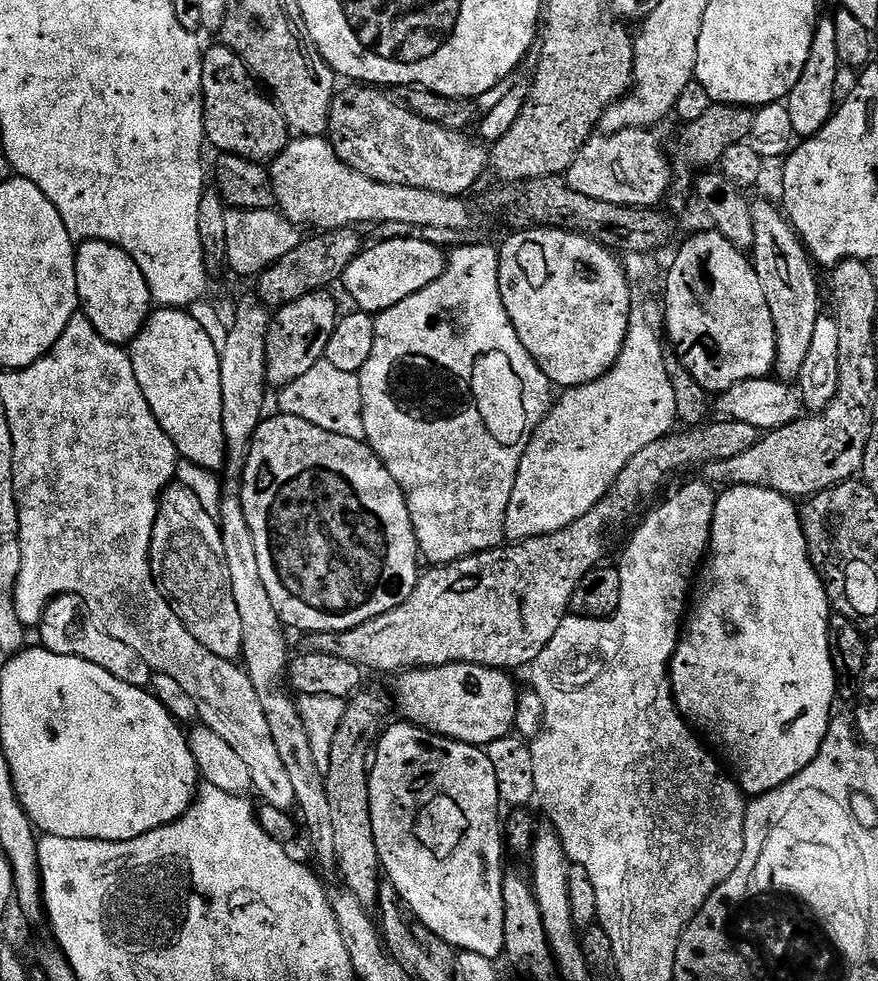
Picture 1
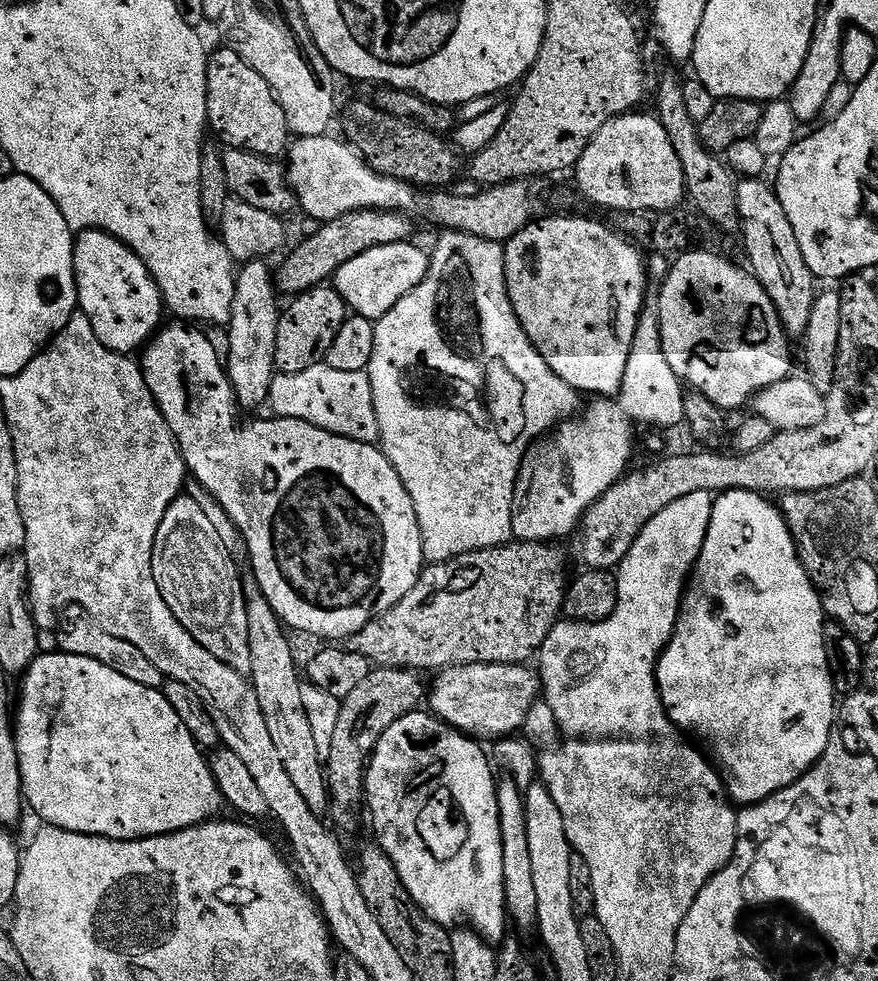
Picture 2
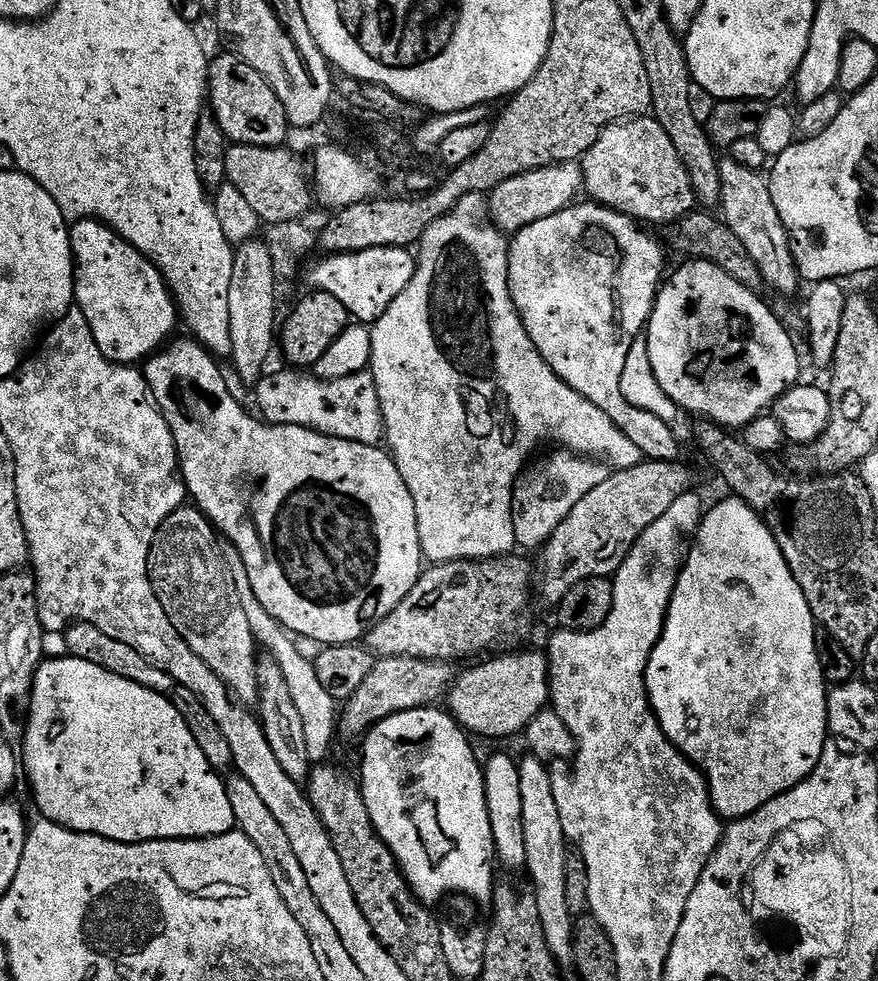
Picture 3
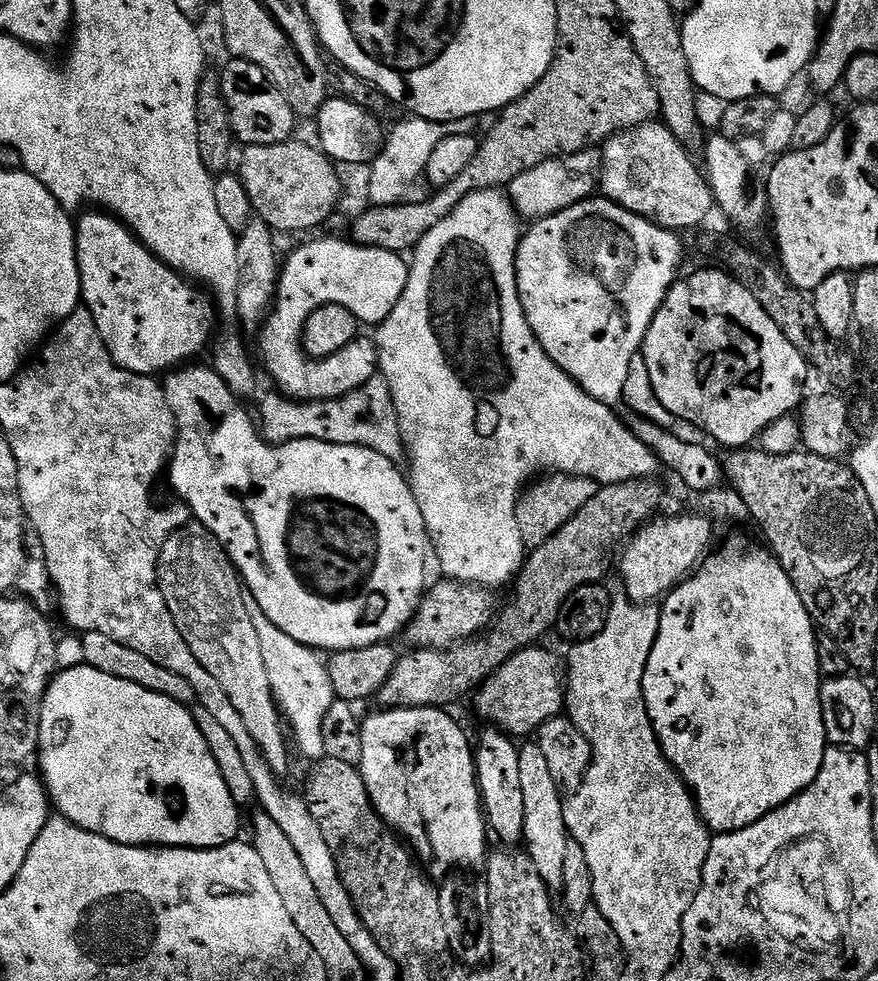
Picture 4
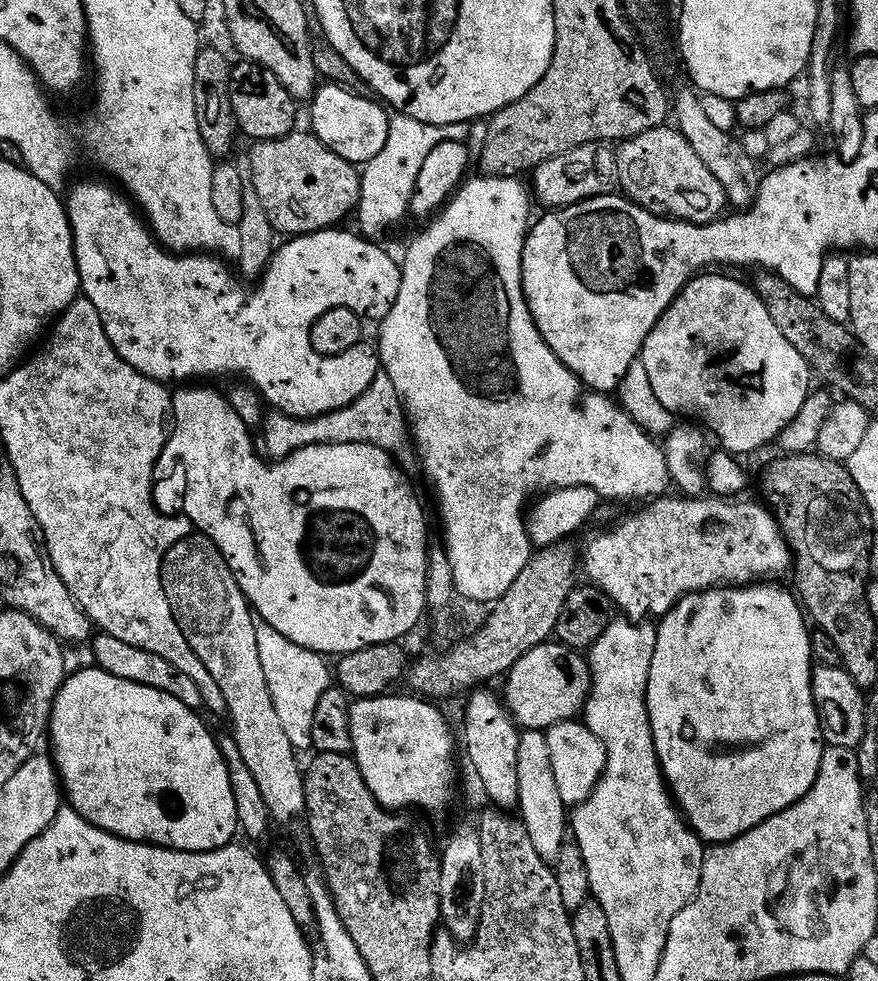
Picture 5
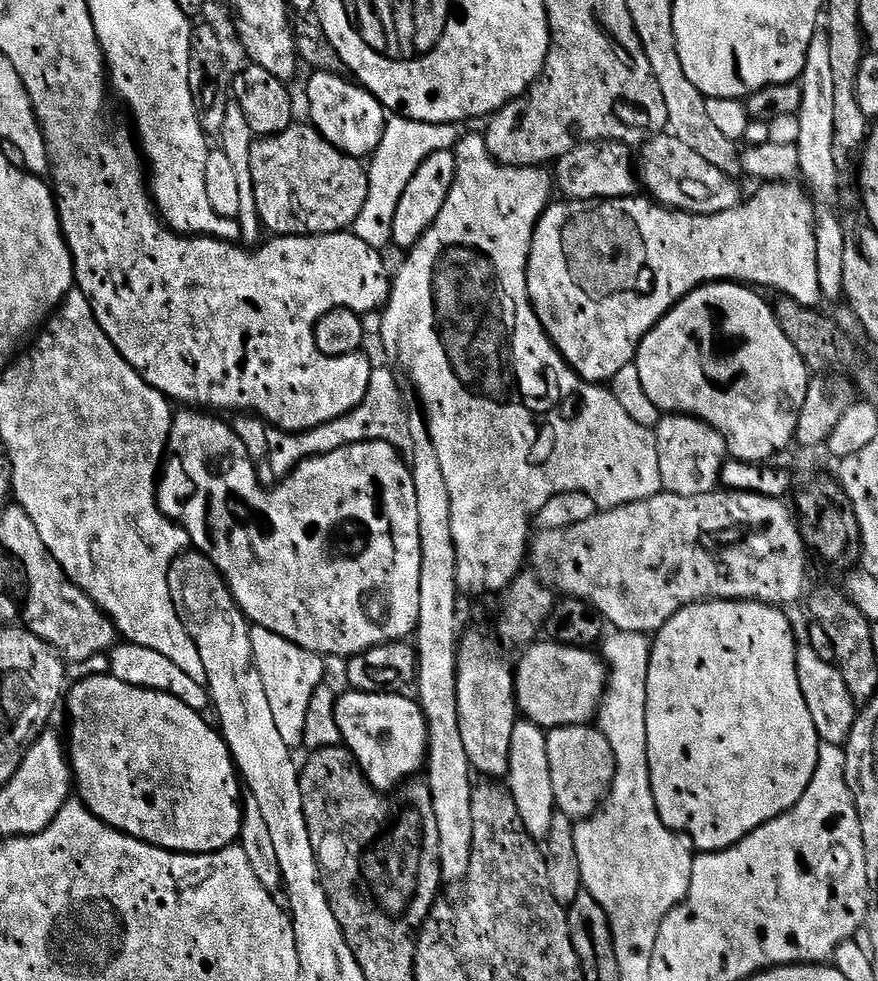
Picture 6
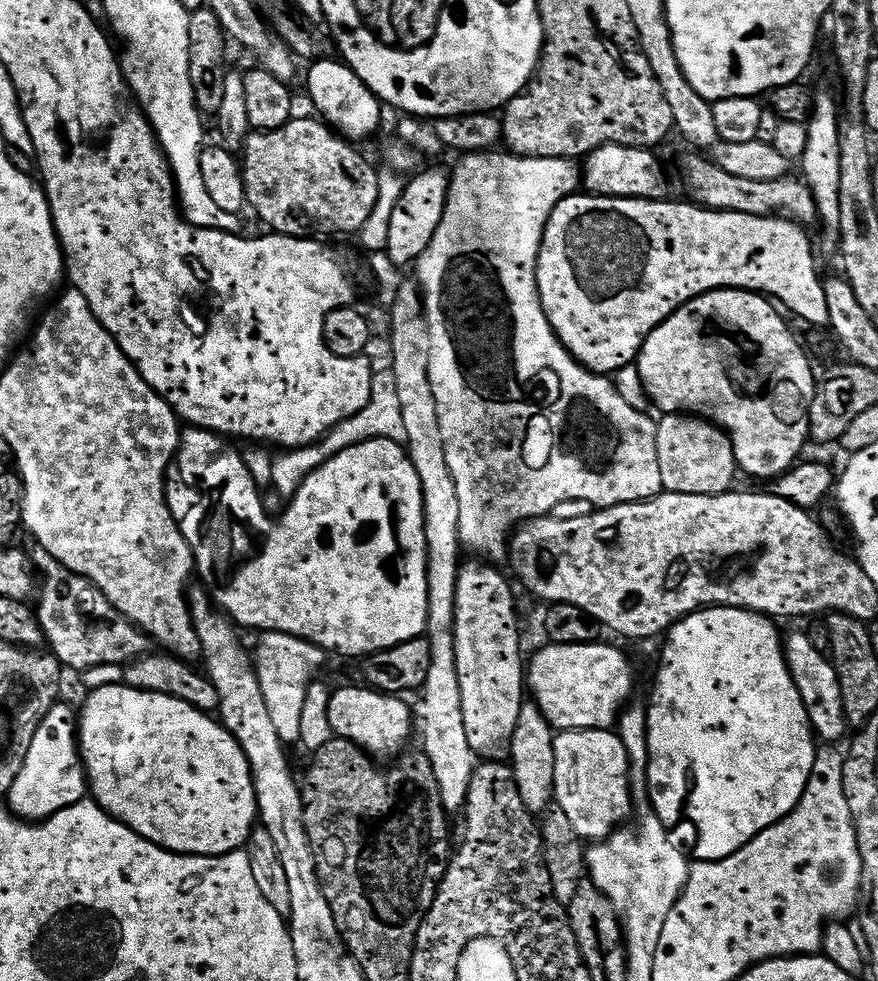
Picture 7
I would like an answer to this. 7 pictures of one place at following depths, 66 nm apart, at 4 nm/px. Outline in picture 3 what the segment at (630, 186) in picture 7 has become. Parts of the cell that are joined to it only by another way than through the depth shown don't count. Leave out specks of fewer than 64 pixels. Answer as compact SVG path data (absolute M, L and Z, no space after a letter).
M579 163L551 164L518 174L518 178L510 178L493 192L487 193L486 212L491 223L501 232L515 234L534 222L542 222L542 218L550 218L550 214L558 214L562 209L572 207L577 203L579 196L576 195L583 192L584 169Z

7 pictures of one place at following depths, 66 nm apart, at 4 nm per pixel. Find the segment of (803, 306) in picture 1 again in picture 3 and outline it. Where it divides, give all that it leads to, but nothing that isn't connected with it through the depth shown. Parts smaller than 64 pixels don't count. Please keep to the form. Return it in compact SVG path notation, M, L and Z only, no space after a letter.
M733 158L721 159L720 177L722 194L718 206L720 210L724 210L724 224L730 226L730 230L734 230L734 235L741 240L742 246L746 246L746 254L754 258L754 266L758 266L765 285L769 289L772 287L781 297L795 297L795 292L802 287L800 271L796 268L786 226L774 206L774 198L770 198L769 177L763 171L747 169Z

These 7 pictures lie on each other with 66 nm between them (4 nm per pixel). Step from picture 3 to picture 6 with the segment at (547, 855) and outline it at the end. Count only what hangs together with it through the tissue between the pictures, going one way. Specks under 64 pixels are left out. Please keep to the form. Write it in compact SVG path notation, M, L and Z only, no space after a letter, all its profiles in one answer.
M523 718L517 719L514 735L510 738L510 766L506 777L506 787L511 792L522 814L526 830L537 842L547 841L556 822L556 799L554 782L550 778L550 753L546 750L548 734L545 729Z

